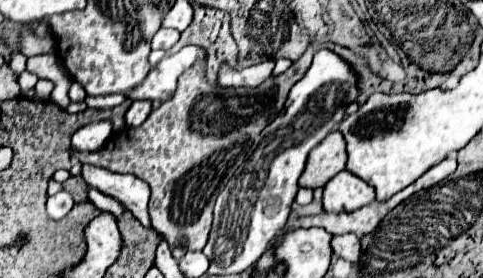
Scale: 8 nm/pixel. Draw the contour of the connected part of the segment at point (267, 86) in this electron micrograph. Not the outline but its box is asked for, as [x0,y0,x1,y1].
[70,47,316,261]

